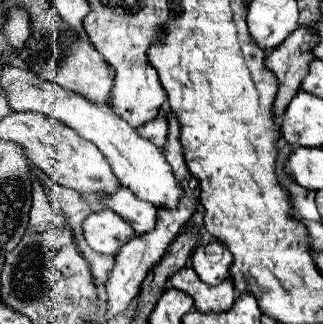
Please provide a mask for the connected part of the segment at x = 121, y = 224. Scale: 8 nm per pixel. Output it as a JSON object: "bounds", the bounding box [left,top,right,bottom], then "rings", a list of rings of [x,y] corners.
{"bounds":[84,210,136,254],"rings":[[[100,210],[86,218],[84,238],[96,252],[118,254],[120,248],[136,236],[134,228],[122,216],[114,216],[112,210]]]}

